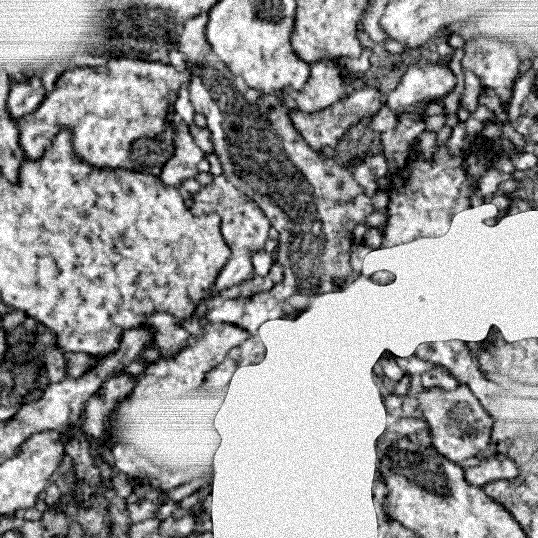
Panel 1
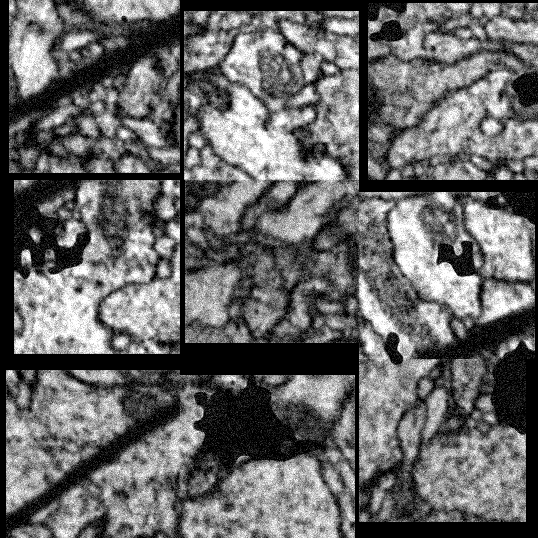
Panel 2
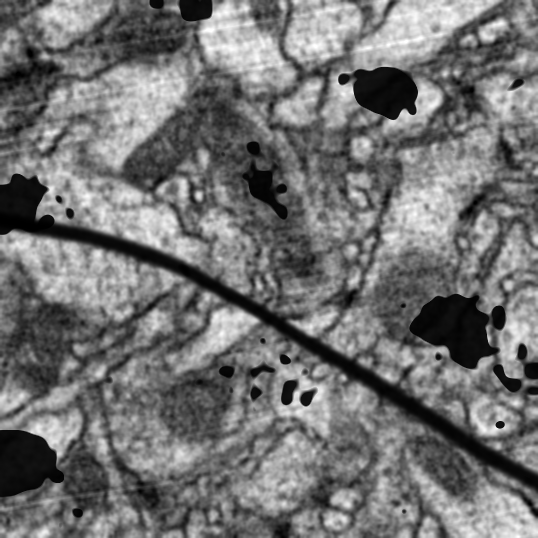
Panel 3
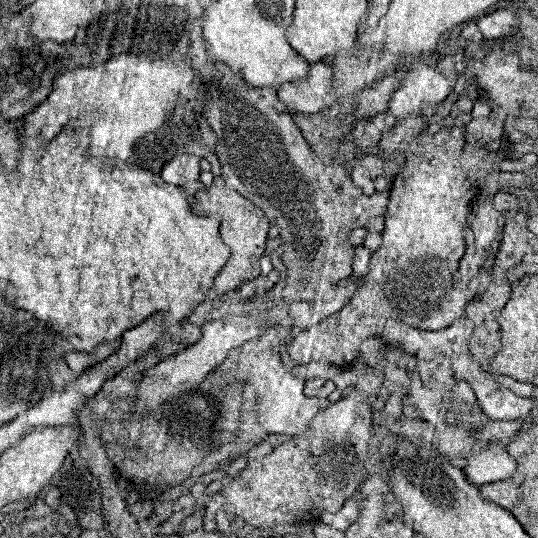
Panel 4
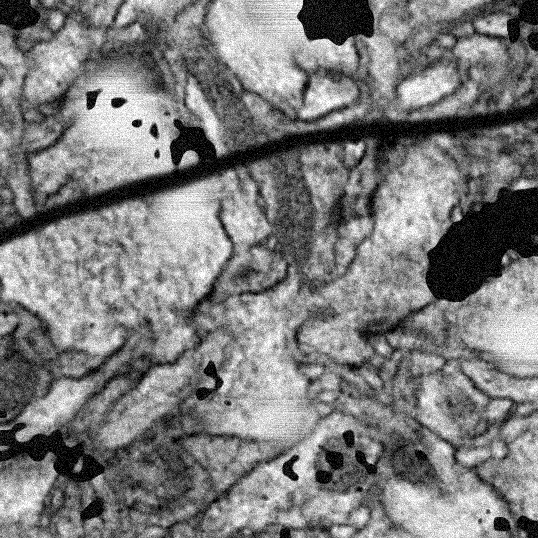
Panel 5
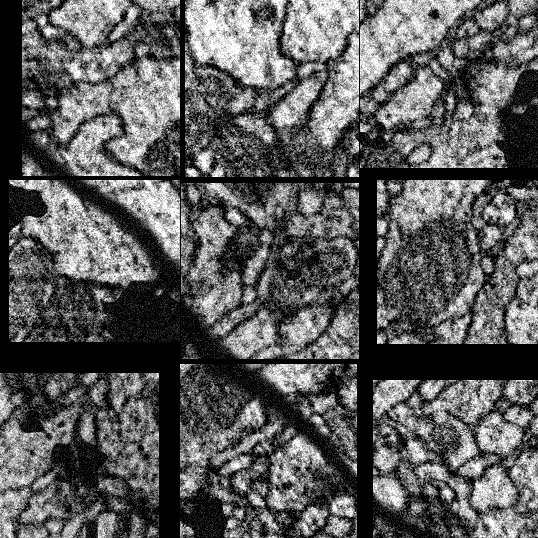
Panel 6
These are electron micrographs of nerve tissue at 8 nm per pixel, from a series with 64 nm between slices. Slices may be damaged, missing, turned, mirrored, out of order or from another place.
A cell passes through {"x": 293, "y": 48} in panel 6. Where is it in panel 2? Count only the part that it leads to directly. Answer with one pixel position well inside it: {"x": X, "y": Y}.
{"x": 505, "y": 239}

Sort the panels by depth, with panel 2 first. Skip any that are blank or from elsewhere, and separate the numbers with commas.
2, 5, 1, 4, 3, 6

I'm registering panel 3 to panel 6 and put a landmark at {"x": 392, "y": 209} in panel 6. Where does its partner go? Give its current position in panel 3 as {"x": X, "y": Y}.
{"x": 377, "y": 228}

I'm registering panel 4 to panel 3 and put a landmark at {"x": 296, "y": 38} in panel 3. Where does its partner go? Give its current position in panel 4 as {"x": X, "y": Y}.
{"x": 301, "y": 27}

